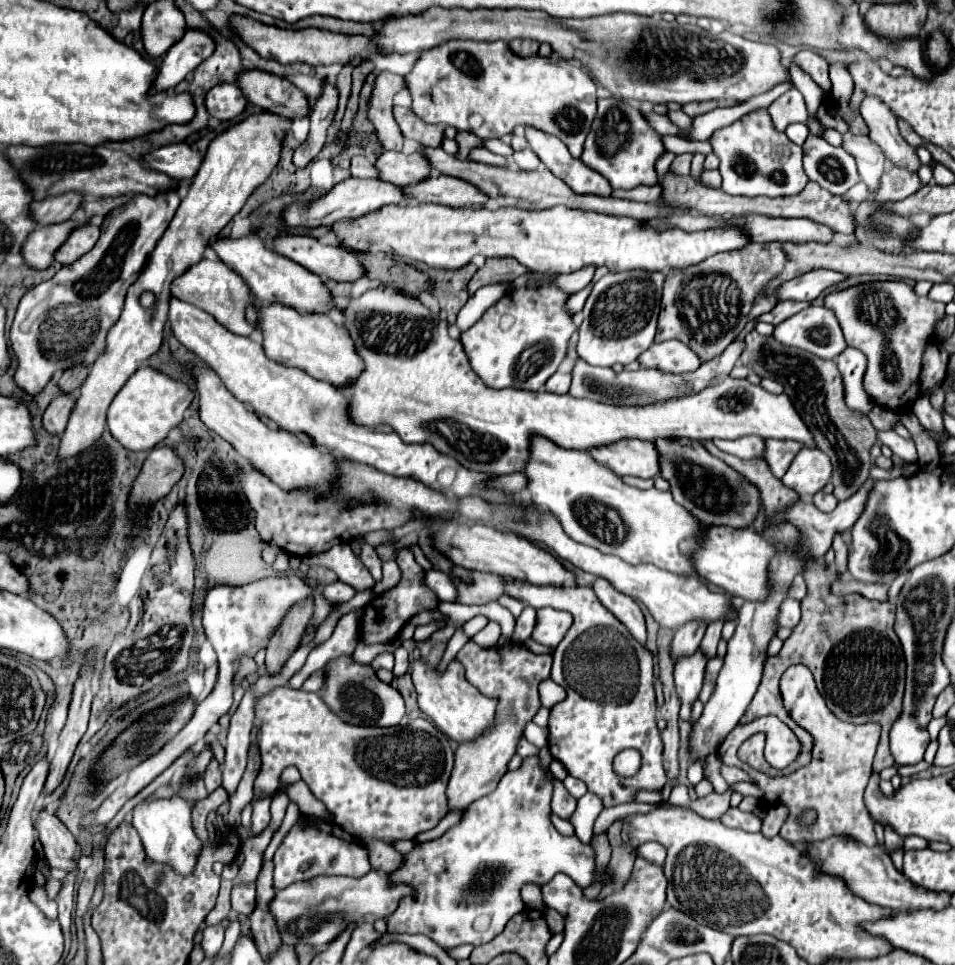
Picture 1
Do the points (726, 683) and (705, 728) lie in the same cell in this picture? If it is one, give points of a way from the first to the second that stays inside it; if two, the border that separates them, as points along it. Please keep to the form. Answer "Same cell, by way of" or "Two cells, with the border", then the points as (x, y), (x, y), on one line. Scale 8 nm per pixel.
Same cell, by way of (715, 706)

